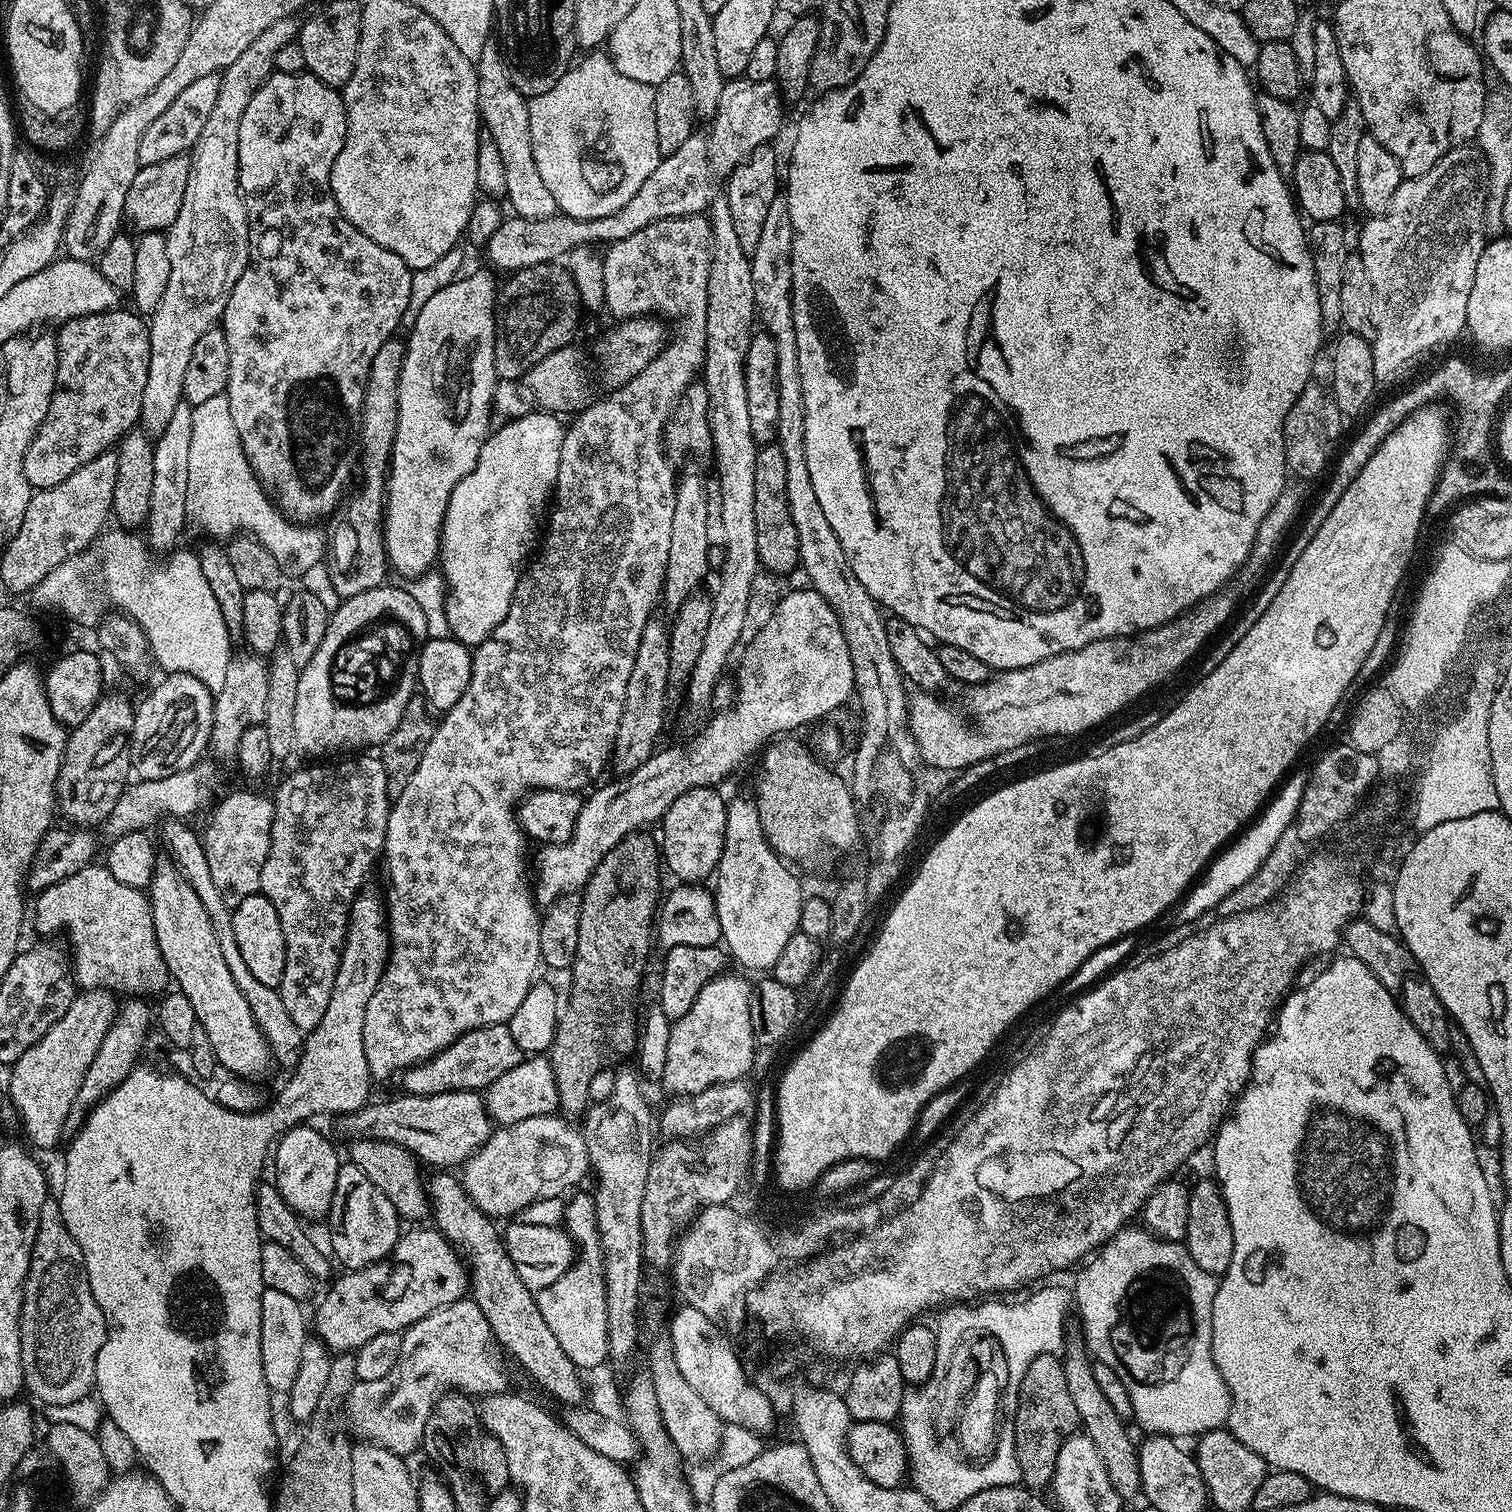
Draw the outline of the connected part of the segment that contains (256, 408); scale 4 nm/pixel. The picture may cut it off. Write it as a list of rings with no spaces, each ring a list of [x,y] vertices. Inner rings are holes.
[[[305,70],[286,74],[273,71],[266,82],[250,98],[250,106],[242,114],[242,122],[238,126],[238,182],[240,194],[244,198],[244,209],[248,215],[248,265],[238,278],[234,290],[230,294],[230,302],[226,302],[226,310],[222,317],[222,327],[226,334],[226,347],[230,350],[230,378],[226,389],[229,398],[231,417],[234,418],[235,429],[242,442],[242,450],[253,468],[260,484],[275,501],[275,505],[291,521],[302,525],[311,525],[318,520],[331,517],[345,499],[344,487],[352,480],[354,460],[348,456],[340,456],[348,448],[348,431],[353,431],[354,418],[359,417],[364,406],[364,387],[370,374],[370,362],[374,362],[374,354],[382,346],[382,342],[393,339],[397,335],[396,327],[404,320],[404,311],[410,302],[410,288],[413,269],[398,254],[378,246],[362,230],[358,230],[342,214],[338,202],[330,186],[330,170],[334,158],[338,158],[338,150],[346,142],[346,126],[348,115],[344,109],[344,97],[337,89],[322,82],[317,76]]]

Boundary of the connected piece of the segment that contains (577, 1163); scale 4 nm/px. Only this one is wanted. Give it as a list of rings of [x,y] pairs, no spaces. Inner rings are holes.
[[[560,1114],[526,1118],[526,1122],[514,1122],[499,1127],[493,1131],[492,1136],[480,1147],[479,1152],[472,1155],[462,1165],[462,1183],[468,1192],[468,1197],[493,1218],[499,1216],[512,1216],[523,1213],[536,1200],[545,1200],[555,1196],[563,1197],[564,1192],[571,1193],[577,1187],[576,1183],[590,1172],[588,1151],[584,1141],[583,1131],[576,1128],[571,1119]]]

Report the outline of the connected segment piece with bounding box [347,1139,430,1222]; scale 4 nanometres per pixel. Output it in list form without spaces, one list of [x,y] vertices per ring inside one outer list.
[[[353,1140],[347,1146],[347,1159],[354,1166],[358,1166],[358,1170],[362,1170],[362,1174],[366,1174],[366,1178],[370,1178],[370,1182],[374,1182],[374,1186],[378,1186],[378,1190],[386,1194],[386,1198],[390,1198],[390,1206],[394,1206],[401,1221],[424,1222],[429,1219],[430,1205],[426,1180],[423,1175],[420,1177],[421,1165],[411,1152],[385,1140]]]

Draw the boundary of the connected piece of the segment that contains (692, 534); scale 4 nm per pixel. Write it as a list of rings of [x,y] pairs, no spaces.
[[[696,472],[681,475],[676,482],[674,519],[670,530],[670,558],[666,562],[663,603],[680,609],[687,599],[701,591],[700,583],[708,576],[708,492]]]

